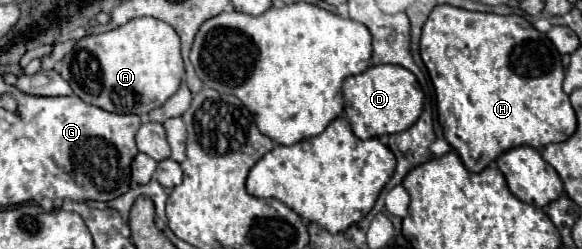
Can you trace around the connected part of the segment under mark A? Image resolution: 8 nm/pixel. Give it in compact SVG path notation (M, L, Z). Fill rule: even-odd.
M134 18L112 32L78 40L74 50L64 56L60 64L60 74L72 86L74 94L86 104L116 114L148 114L150 110L160 108L170 96L174 96L182 82L184 60L180 54L180 38L176 30L166 22L160 22L156 18Z

